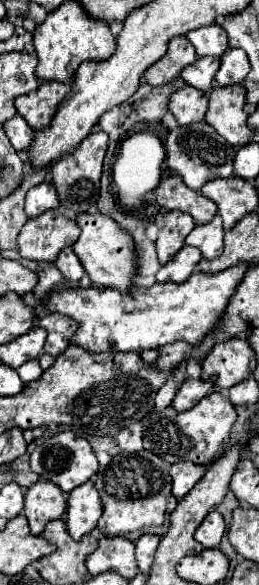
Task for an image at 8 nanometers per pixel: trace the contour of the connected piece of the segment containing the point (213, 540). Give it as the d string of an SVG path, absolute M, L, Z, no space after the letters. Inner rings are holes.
M211 511L205 521L195 531L195 539L205 547L219 547L219 541L225 533L225 521L219 511Z

